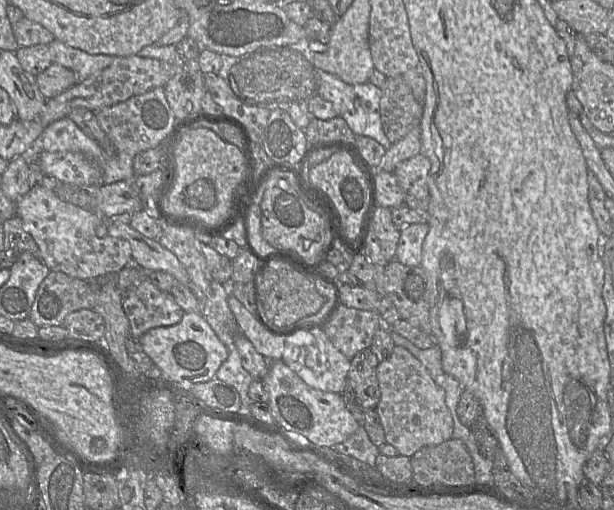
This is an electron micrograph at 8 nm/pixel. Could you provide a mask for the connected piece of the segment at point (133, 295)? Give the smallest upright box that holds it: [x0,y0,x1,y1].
[122,279,185,338]

